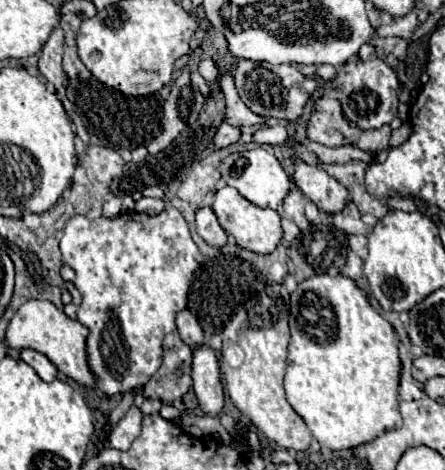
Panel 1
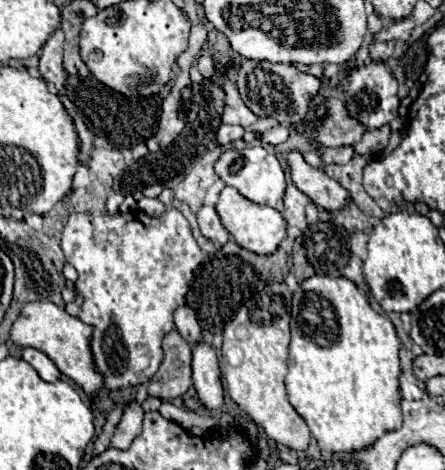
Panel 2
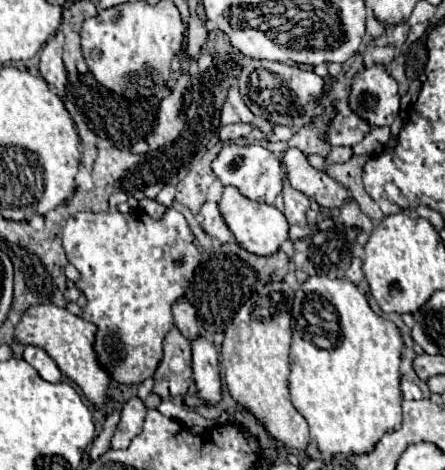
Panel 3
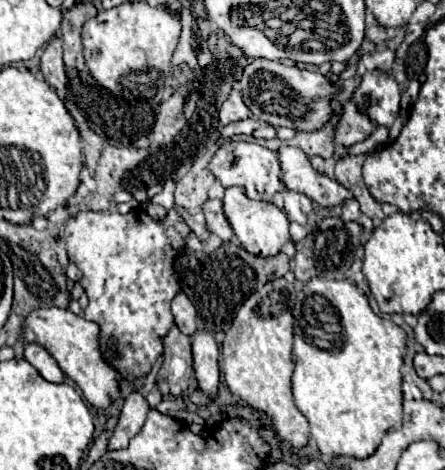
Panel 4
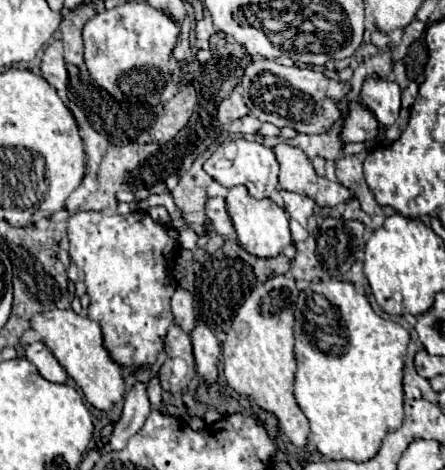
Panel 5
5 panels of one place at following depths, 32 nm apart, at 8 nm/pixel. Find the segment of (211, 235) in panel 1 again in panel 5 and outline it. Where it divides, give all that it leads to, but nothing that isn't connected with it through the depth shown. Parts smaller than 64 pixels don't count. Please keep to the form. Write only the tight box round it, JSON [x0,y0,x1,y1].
[204,198,234,238]

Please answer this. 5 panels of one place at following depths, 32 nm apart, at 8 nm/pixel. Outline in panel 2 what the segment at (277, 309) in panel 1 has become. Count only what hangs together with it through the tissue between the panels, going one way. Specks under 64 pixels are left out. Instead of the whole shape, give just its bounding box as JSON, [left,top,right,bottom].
[219,282,312,450]

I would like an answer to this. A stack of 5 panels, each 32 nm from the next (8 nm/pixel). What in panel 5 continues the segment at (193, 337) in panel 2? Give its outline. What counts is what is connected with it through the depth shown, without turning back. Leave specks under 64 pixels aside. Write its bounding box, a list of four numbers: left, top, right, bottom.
[172,286,196,334]

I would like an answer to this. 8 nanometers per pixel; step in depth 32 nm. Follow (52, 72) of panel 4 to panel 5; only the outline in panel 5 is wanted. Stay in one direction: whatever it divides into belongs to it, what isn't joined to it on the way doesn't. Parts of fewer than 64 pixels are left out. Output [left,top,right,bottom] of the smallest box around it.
[42,40,69,105]

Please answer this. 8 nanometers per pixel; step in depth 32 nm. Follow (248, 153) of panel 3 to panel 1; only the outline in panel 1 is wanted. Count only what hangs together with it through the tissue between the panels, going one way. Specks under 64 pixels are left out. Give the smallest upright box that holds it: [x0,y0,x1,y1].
[220,146,290,210]

